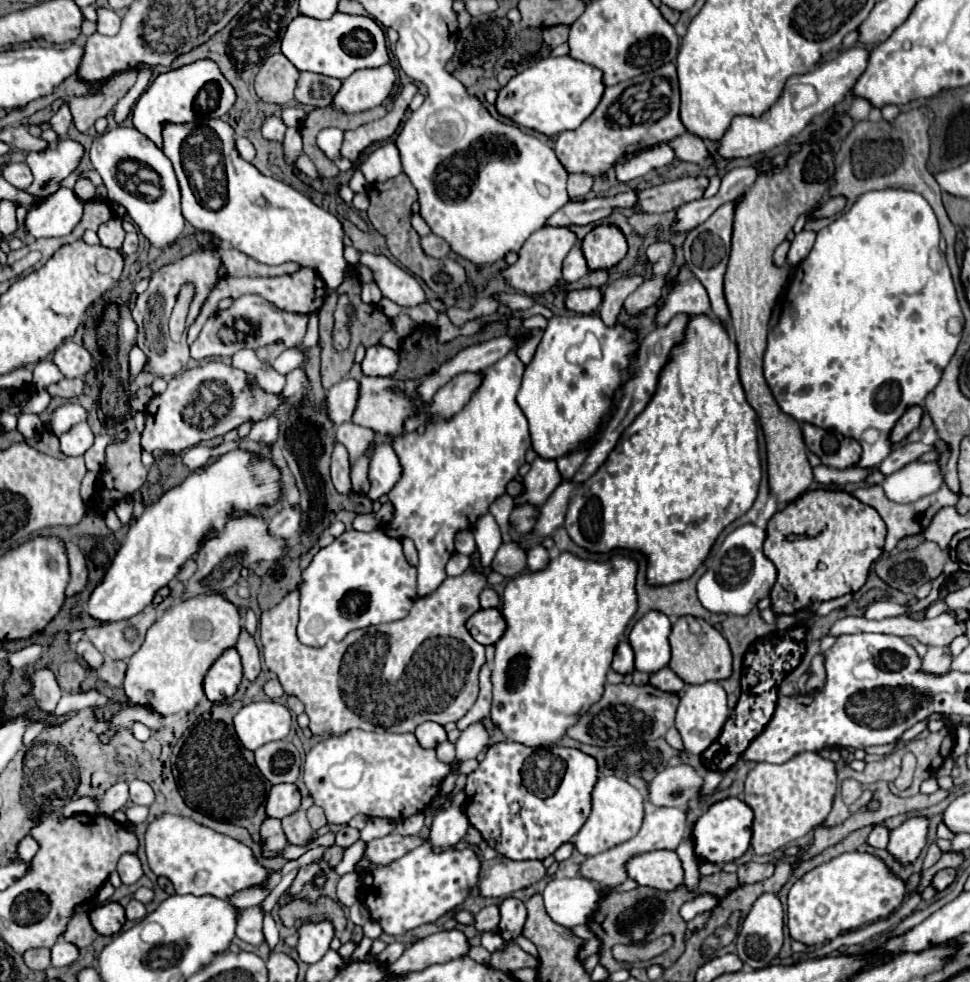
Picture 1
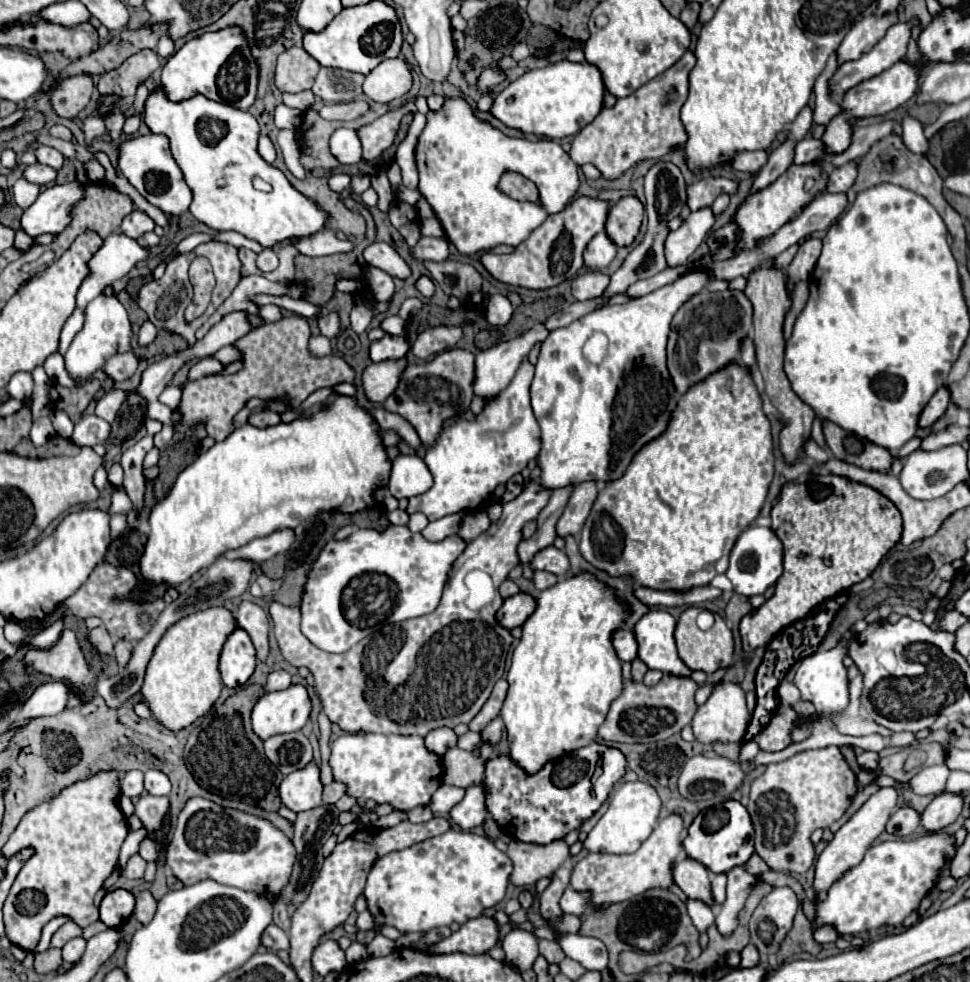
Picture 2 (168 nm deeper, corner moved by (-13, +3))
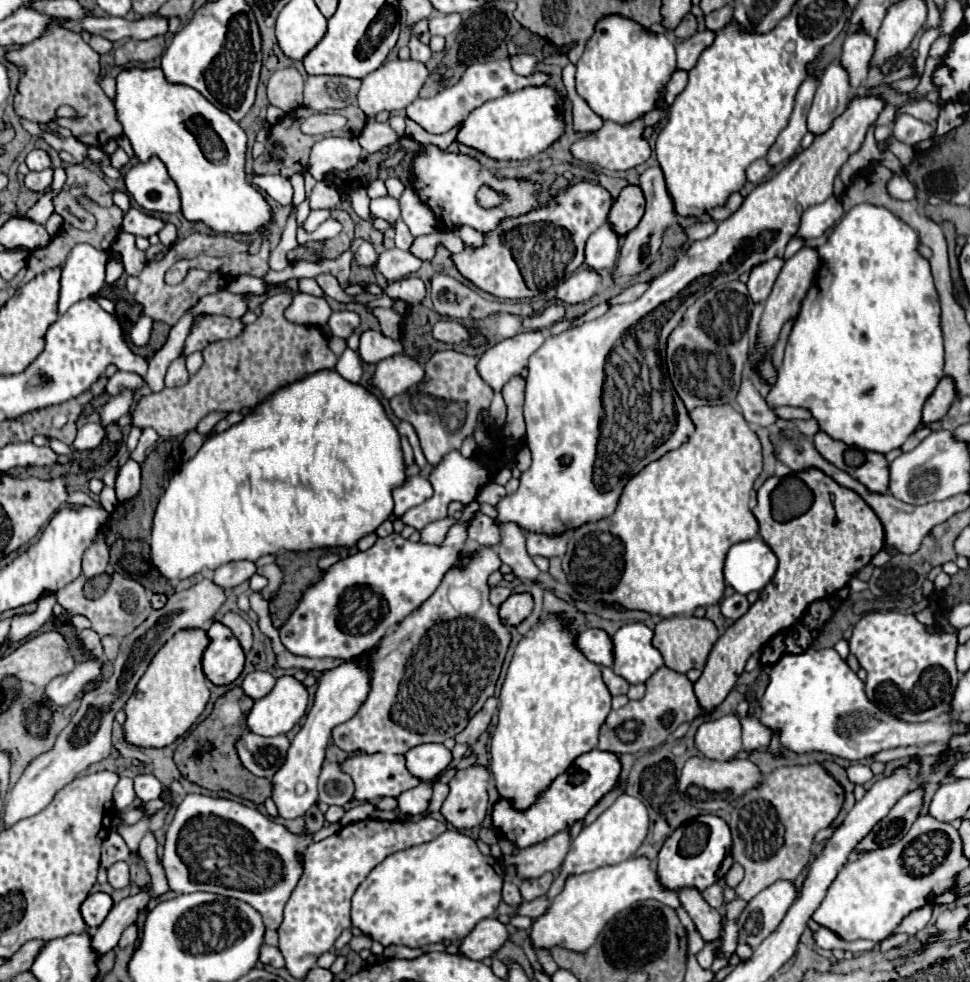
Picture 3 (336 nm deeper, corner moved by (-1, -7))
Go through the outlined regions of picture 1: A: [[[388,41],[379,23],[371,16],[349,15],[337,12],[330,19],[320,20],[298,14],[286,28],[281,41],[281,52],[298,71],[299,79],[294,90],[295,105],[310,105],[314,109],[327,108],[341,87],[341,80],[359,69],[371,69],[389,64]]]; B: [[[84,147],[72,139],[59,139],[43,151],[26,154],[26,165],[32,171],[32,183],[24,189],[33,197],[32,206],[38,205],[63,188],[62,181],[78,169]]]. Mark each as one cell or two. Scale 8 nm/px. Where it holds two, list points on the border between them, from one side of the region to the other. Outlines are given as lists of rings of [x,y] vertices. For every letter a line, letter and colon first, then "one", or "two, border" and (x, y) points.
A: two, border (301, 72), (311, 71), (341, 79)
B: one

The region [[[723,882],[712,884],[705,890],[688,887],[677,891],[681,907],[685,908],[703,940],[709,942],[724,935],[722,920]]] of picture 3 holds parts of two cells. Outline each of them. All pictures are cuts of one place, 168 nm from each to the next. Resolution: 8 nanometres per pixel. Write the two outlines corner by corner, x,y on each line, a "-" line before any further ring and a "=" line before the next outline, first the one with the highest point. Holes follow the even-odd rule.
723,882
712,884
705,890
701,891
701,896
706,900
706,903
711,906
711,908
716,908
723,910
722,907
722,887
=
681,888
677,891
681,907
685,908
703,940
709,942
724,935
721,924
723,910
711,908
697,888

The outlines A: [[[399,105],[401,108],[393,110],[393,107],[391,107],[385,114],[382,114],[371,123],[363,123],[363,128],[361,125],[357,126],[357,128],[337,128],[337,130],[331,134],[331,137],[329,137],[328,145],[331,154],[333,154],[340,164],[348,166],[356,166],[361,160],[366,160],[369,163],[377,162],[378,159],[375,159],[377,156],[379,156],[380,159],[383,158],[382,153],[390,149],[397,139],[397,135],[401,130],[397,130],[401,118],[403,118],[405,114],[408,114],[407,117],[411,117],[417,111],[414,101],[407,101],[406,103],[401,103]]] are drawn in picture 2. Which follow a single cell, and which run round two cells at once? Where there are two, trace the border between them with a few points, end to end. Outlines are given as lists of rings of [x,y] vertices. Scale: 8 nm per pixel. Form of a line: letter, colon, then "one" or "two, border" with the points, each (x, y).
A: two, border (357, 128), (361, 155), (364, 159)

